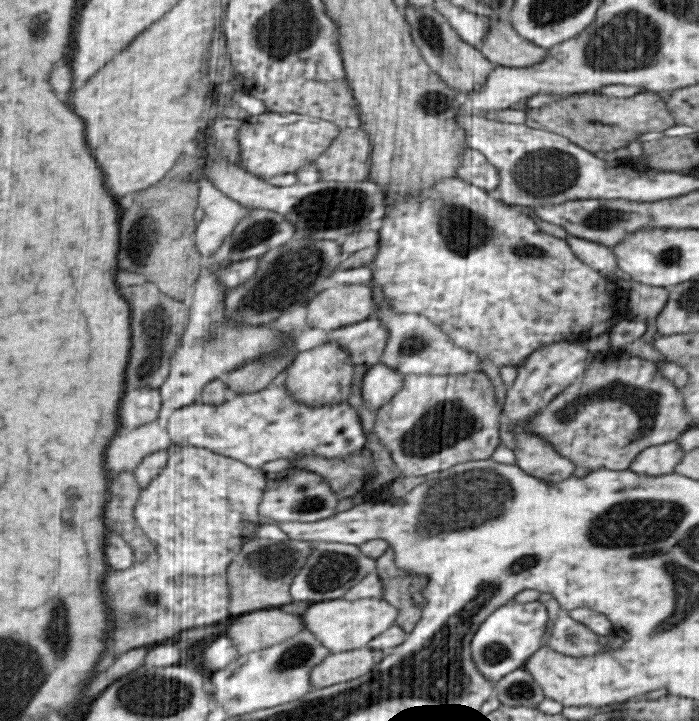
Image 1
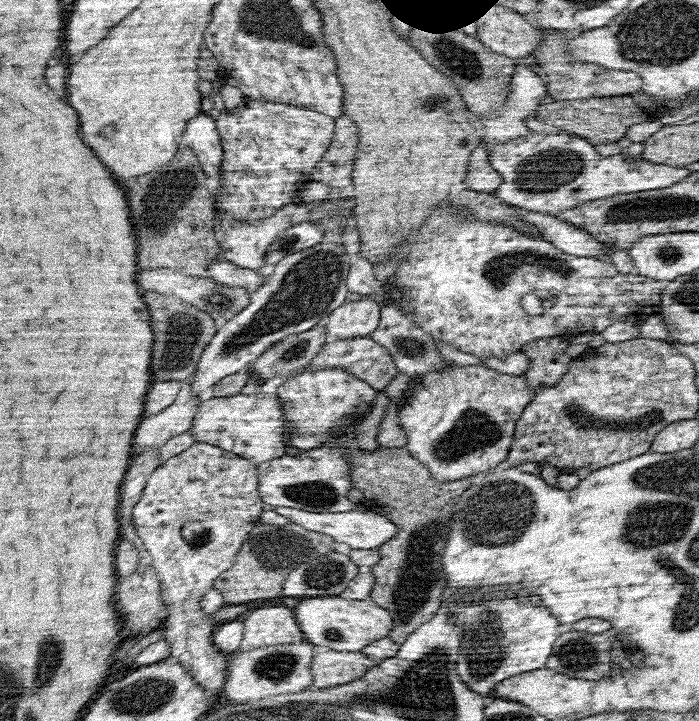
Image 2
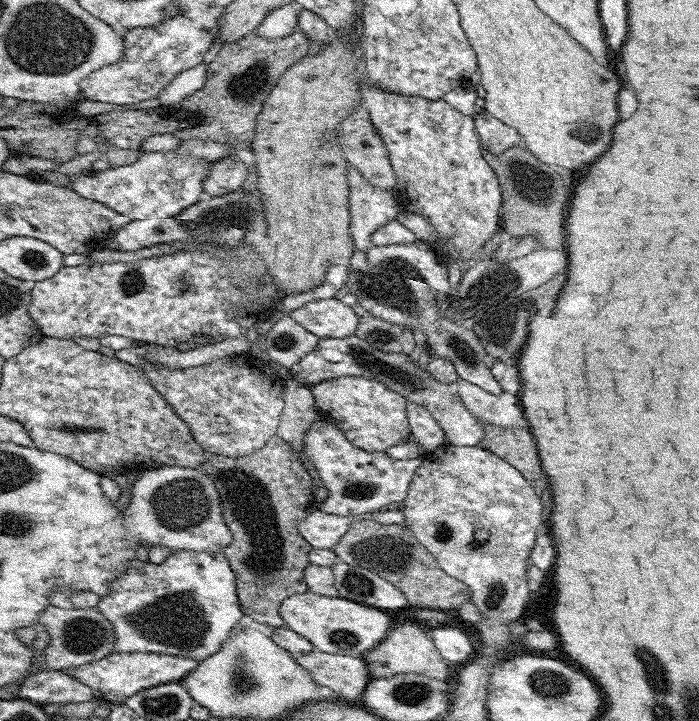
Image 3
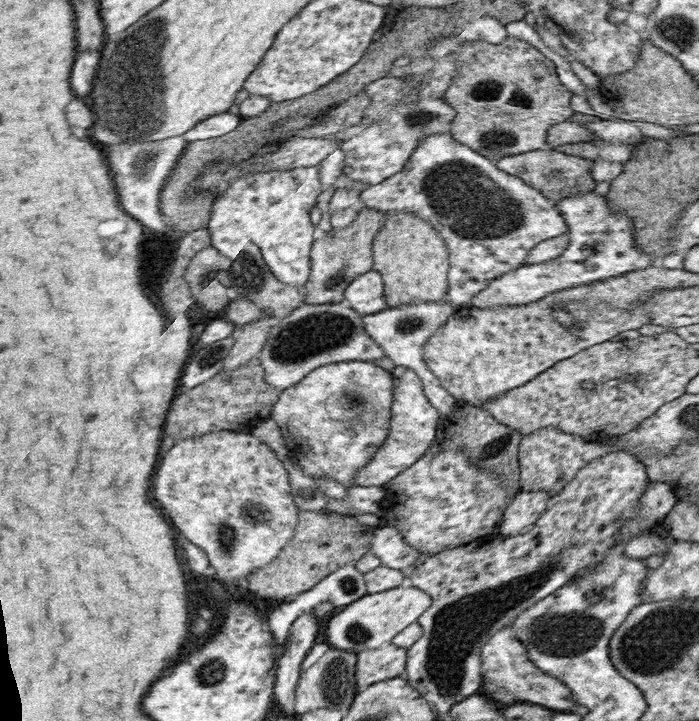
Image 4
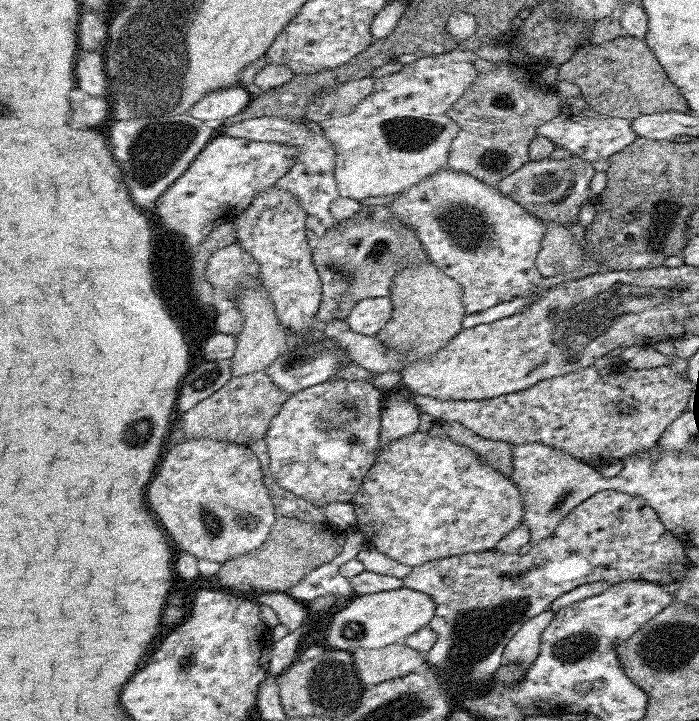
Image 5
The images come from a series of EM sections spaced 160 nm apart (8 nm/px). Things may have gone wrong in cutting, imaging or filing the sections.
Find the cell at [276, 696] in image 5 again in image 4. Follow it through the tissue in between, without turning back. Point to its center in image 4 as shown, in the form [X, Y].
[302, 637]

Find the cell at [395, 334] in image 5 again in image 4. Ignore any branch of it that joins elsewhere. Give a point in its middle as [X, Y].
[413, 261]

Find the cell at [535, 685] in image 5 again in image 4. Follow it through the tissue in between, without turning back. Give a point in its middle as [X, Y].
[567, 634]

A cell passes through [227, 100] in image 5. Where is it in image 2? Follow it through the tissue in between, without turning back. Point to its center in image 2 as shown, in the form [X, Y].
[205, 136]

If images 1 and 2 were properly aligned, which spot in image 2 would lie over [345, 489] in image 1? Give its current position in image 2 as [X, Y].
[347, 489]

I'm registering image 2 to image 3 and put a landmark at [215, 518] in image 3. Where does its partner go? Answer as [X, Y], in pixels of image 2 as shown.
[477, 530]

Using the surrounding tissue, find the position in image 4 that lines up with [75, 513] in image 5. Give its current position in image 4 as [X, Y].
[86, 504]

